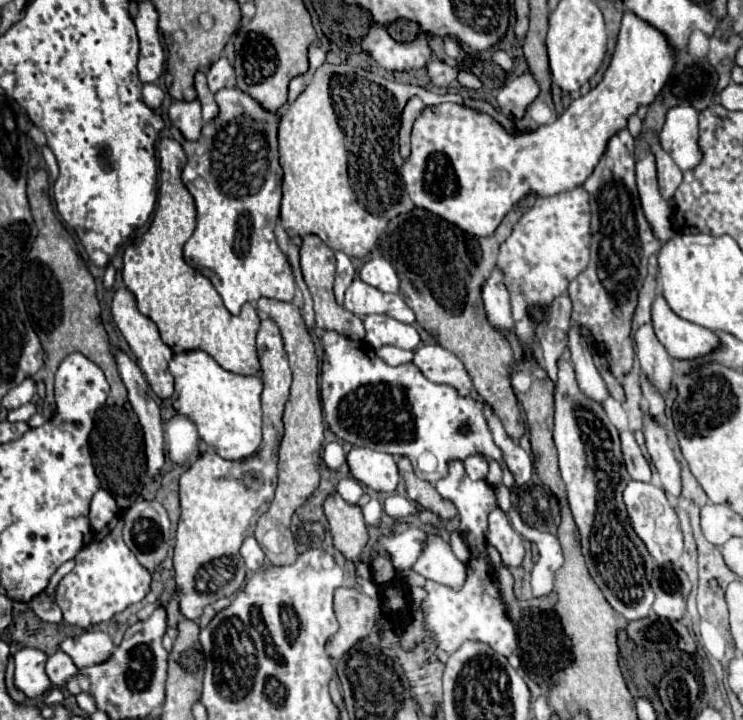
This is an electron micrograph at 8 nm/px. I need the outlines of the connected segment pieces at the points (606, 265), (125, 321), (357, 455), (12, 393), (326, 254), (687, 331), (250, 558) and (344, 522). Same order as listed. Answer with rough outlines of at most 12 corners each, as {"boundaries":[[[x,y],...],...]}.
{"boundaries":[[[612,135],[590,195],[590,263],[572,319],[618,379],[630,319],[662,247],[634,181],[634,139]],[[118,289],[112,317],[152,391],[174,391],[170,347],[156,323],[138,311],[132,293]],[[352,447],[352,477],[374,491],[394,493],[396,457]],[[28,377],[10,389],[1,404],[8,410],[32,399],[36,381]],[[316,235],[300,247],[316,325],[352,341],[366,337],[362,319],[332,293],[334,251]],[[660,295],[656,337],[670,357],[696,359],[718,347],[716,333],[680,319]],[[254,537],[240,547],[248,571],[258,571],[264,551]],[[338,493],[326,497],[324,513],[336,549],[370,579],[358,559],[368,543],[360,505]]]}

